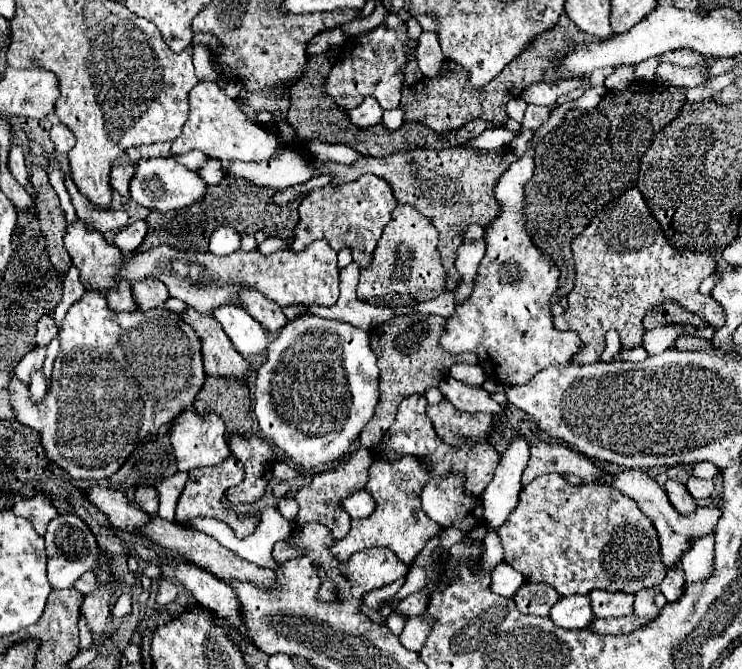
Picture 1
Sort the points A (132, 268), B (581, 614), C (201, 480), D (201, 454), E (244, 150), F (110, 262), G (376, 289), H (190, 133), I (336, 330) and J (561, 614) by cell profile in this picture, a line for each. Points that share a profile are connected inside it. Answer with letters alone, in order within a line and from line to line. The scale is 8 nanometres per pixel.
A
B J
C
D
E H
F
G
I

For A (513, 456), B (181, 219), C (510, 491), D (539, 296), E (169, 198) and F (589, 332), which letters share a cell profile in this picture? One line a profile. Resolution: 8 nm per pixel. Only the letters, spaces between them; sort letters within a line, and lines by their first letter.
A C
B
D
E
F

